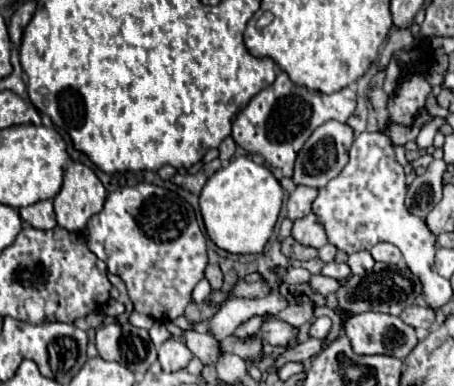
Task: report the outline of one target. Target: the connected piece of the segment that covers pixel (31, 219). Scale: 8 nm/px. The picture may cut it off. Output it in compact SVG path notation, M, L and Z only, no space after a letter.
M49 199L27 205L27 207L21 207L19 215L21 215L23 221L27 221L35 229L53 229L53 227L57 227L55 213L53 213L53 201L49 201Z

